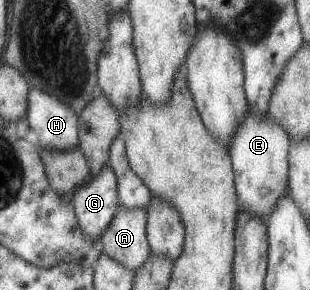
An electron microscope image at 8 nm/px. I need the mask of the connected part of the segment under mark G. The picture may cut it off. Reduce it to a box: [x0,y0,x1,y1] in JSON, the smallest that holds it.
[70,164,118,240]

